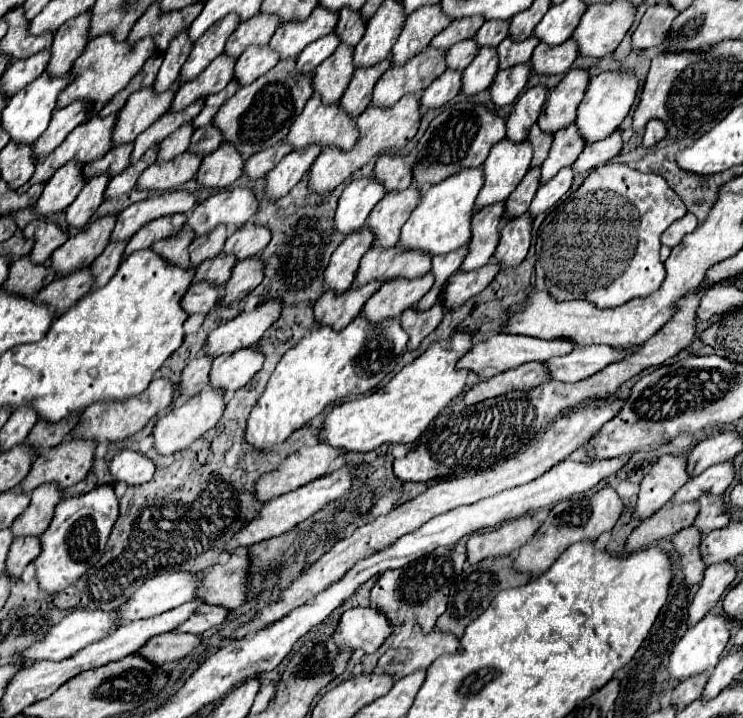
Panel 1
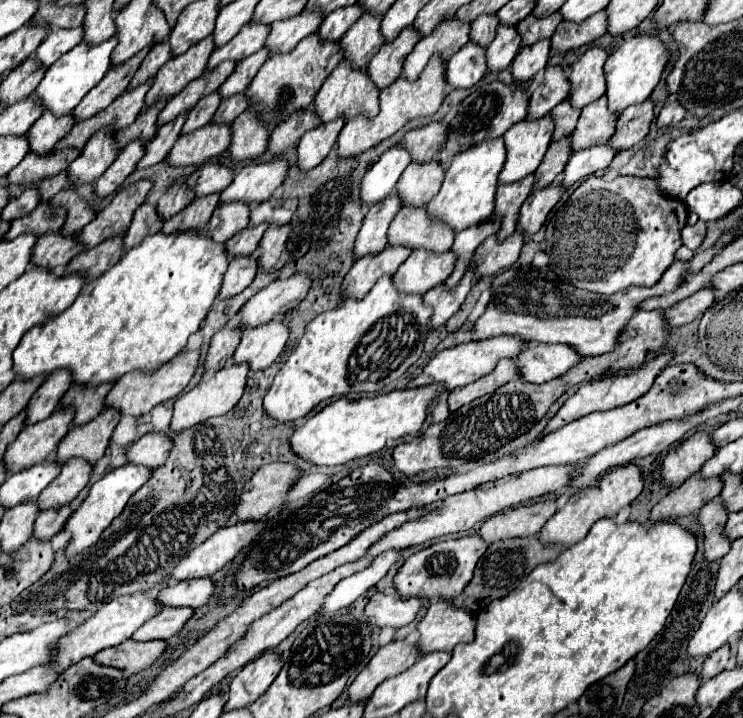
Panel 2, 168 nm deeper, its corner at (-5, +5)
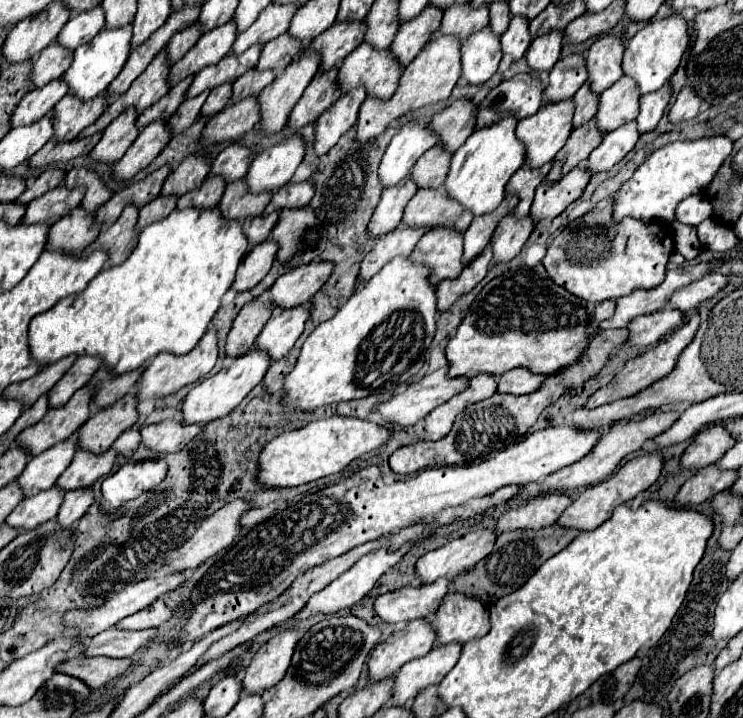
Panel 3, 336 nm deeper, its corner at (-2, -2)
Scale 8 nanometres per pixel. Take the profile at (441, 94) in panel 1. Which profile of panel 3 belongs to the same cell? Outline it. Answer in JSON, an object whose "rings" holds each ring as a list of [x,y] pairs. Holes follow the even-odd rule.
{"rings":[[[483,27],[481,31],[477,31],[469,39],[465,39],[461,53],[463,53],[461,77],[463,77],[463,81],[467,81],[471,85],[479,85],[479,83],[485,83],[487,79],[491,79],[503,57],[499,35],[493,35],[491,27]]]}

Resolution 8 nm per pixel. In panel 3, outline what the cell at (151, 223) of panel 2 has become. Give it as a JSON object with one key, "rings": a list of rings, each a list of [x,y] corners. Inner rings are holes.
{"rings":[[[171,195],[171,197],[157,197],[153,199],[151,203],[147,203],[145,207],[141,207],[141,213],[139,213],[139,223],[137,223],[137,229],[143,229],[155,221],[159,221],[159,217],[163,215],[169,215],[175,205],[177,205],[177,195]]]}

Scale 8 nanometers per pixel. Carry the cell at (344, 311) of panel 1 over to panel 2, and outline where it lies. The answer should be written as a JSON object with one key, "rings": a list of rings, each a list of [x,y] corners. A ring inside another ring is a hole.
{"rings":[[[386,246],[380,254],[376,256],[366,256],[354,262],[350,272],[346,274],[342,282],[344,298],[362,298],[368,294],[368,290],[376,284],[378,278],[382,276],[392,276],[398,266],[410,256],[410,250],[402,246]]]}

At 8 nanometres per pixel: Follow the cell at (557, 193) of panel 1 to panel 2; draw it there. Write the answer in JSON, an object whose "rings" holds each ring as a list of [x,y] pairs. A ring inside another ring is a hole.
{"rings":[[[606,144],[592,146],[592,148],[586,148],[586,150],[580,150],[580,152],[572,154],[566,168],[564,168],[564,172],[560,174],[558,184],[562,188],[570,188],[578,180],[582,180],[582,178],[586,178],[586,176],[590,176],[590,174],[594,174],[598,170],[608,168],[614,154],[616,152]]]}

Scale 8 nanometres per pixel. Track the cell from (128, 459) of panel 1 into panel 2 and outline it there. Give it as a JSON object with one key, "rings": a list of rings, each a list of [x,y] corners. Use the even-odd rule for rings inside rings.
{"rings":[[[148,432],[126,448],[126,458],[132,464],[142,464],[150,470],[156,470],[166,462],[170,448],[172,448],[172,442],[168,436],[160,432]]]}

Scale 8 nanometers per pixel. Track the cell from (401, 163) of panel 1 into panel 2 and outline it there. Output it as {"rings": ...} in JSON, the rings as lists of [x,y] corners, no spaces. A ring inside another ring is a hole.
{"rings":[[[430,122],[420,130],[410,130],[404,134],[400,146],[404,146],[412,158],[412,162],[426,164],[434,160],[438,150],[444,146],[446,140],[446,124],[444,122]]]}

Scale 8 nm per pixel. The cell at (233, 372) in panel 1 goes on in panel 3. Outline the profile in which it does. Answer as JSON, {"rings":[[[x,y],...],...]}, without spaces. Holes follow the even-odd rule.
{"rings":[[[311,303],[275,313],[261,331],[257,339],[257,347],[267,351],[271,355],[271,361],[279,361],[281,357],[285,357],[295,345],[295,341],[301,337],[305,329],[305,321],[309,319],[309,311],[311,311]]]}

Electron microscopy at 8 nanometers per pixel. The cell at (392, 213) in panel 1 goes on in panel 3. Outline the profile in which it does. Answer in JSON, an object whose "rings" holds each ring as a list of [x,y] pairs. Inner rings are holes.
{"rings":[[[443,143],[425,151],[425,155],[417,159],[411,171],[411,177],[415,179],[417,187],[429,187],[429,189],[443,187],[449,171],[449,159],[451,159],[451,153]]]}

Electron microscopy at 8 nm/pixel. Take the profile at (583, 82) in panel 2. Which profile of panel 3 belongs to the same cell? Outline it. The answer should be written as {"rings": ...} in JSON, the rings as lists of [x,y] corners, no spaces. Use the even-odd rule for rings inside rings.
{"rings":[[[613,33],[601,35],[587,51],[587,69],[591,89],[603,93],[609,85],[623,77],[621,57],[625,53],[625,41]]]}

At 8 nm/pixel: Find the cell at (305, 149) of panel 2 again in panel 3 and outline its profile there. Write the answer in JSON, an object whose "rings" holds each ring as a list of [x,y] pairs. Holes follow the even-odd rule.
{"rings":[[[353,89],[353,93],[345,93],[343,97],[339,97],[339,101],[335,101],[335,105],[329,107],[327,113],[319,117],[315,131],[317,155],[327,153],[339,141],[339,137],[355,125],[359,107],[365,101],[365,97],[367,97],[365,89]]]}

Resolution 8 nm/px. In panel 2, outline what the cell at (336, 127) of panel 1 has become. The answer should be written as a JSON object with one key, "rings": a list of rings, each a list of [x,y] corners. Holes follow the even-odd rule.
{"rings":[[[340,62],[334,72],[324,80],[318,94],[314,96],[314,114],[318,122],[332,122],[336,118],[374,118],[378,114],[378,88],[368,80],[366,70],[356,70],[346,62]]]}

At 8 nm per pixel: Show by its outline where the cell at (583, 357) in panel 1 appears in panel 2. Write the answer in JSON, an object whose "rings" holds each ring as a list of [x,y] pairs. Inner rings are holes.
{"rings":[[[530,344],[520,356],[518,366],[526,382],[542,384],[558,378],[560,374],[568,372],[576,362],[580,362],[580,354],[572,350],[572,346],[564,344]]]}

